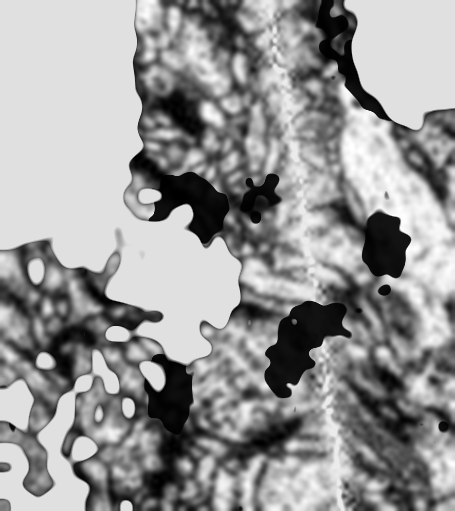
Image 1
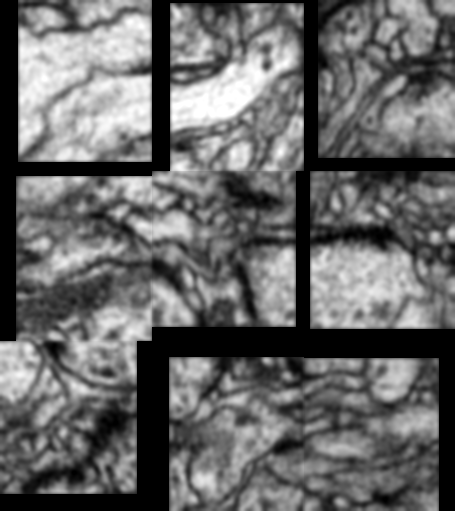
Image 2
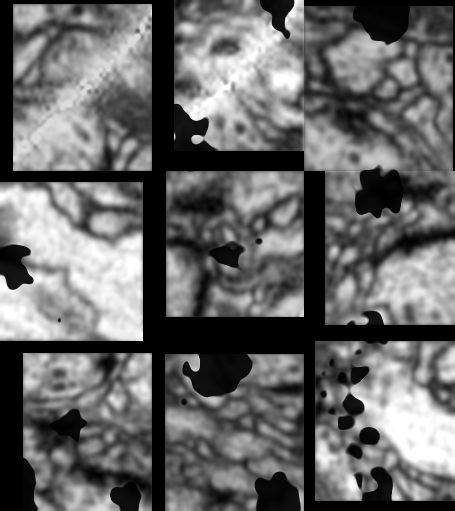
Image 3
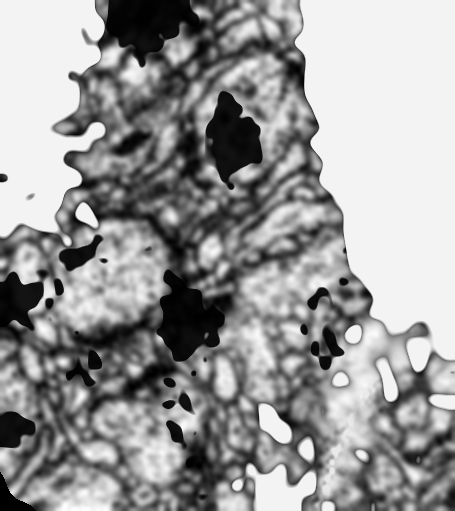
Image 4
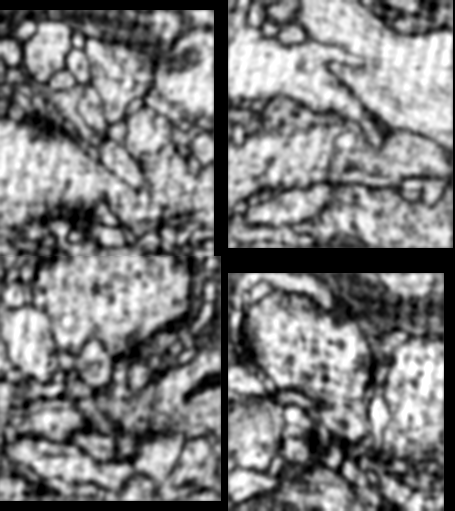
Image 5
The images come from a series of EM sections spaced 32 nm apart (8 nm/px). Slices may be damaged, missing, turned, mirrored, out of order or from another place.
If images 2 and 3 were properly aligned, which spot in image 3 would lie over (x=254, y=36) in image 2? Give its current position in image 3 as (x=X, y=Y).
(x=403, y=362)

